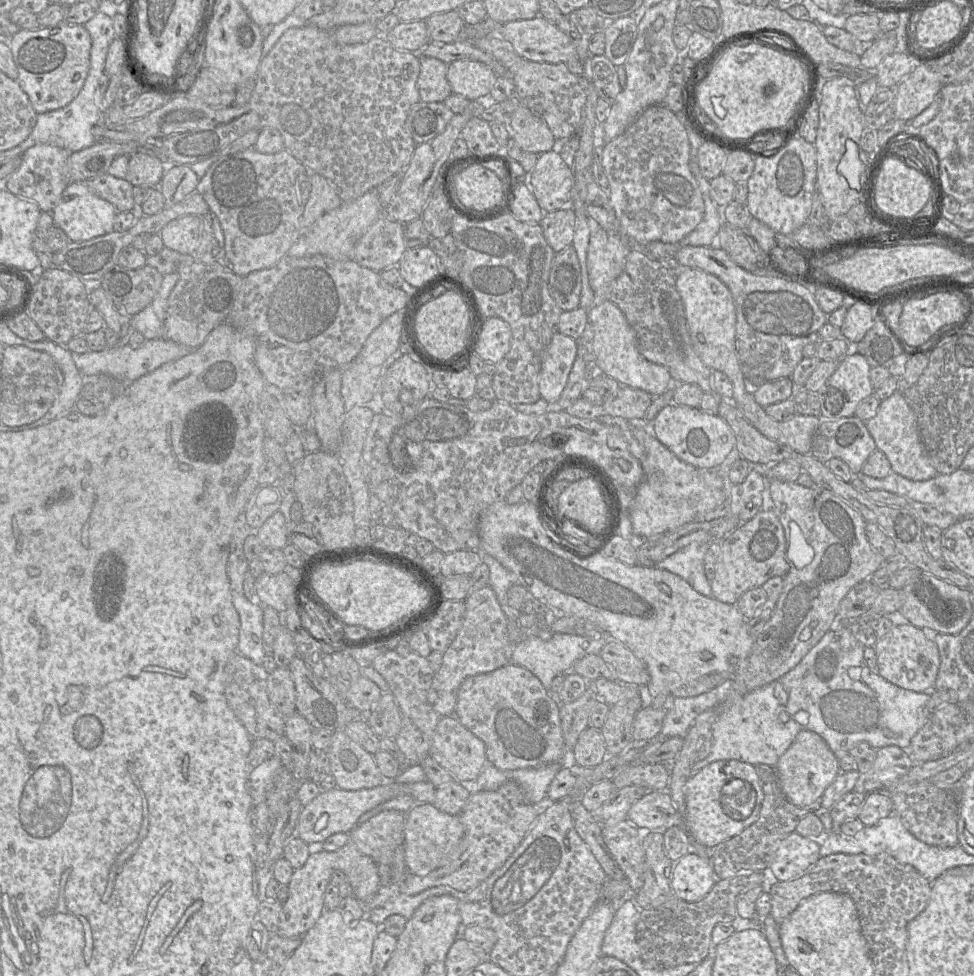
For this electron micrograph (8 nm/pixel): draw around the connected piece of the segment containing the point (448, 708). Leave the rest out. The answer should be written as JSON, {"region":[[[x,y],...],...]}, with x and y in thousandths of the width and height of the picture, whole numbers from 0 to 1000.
{"region":[[[501,599],[485,603],[477,614],[477,633],[475,640],[464,660],[455,669],[452,685],[446,691],[439,709],[439,718],[453,734],[466,733],[470,707],[480,695],[512,685],[526,677],[528,659],[522,648],[522,635]]]}

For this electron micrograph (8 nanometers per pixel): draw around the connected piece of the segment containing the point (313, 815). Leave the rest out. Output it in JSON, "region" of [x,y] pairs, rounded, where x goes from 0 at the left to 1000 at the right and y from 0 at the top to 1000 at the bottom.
{"region":[[[403,798],[383,807],[352,809],[345,806],[337,810],[330,810],[324,818],[310,828],[304,844],[304,856],[316,866],[324,863],[331,864],[344,853],[358,855],[368,845],[368,839],[372,834],[395,821],[420,815],[427,823],[445,823],[447,810],[448,806],[438,798],[427,802],[412,802]]]}

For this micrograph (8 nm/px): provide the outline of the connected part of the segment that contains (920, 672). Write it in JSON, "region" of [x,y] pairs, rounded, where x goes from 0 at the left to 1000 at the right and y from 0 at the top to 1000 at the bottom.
{"region":[[[919,635],[916,643],[896,662],[900,673],[899,689],[909,697],[938,709],[958,707],[965,683],[965,670],[956,652],[933,637]]]}

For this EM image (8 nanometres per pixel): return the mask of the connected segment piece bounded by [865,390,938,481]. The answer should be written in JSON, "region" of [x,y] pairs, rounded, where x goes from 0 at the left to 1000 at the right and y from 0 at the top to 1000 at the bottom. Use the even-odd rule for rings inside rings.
{"region":[[[922,400],[905,411],[899,425],[888,432],[900,460],[912,469],[917,484],[937,493],[949,493],[963,487],[950,462],[939,424],[927,403]]]}

